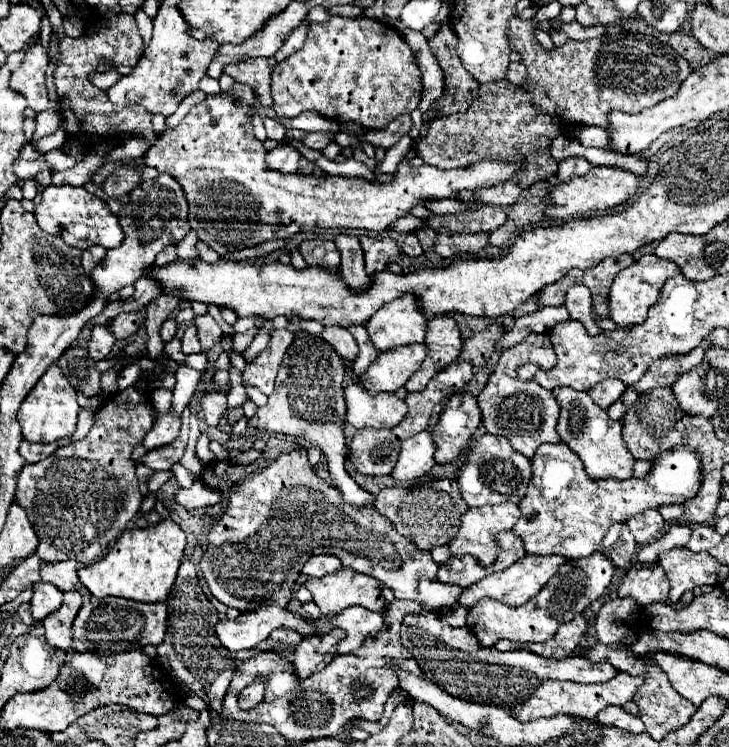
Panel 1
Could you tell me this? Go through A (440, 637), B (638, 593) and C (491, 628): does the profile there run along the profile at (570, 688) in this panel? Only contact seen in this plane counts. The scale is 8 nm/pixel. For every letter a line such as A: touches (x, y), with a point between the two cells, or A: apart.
A: touches (562, 680)
B: apart
C: apart

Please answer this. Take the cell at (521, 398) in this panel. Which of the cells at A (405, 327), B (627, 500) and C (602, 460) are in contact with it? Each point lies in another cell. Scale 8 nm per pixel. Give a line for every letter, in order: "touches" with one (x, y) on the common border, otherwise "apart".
A: apart
B: touches (542, 445)
C: touches (558, 415)

